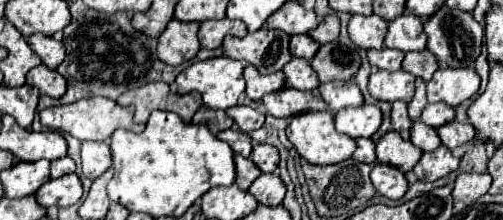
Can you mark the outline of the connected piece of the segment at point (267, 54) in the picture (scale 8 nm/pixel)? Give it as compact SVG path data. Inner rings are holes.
M267 27L255 33L247 33L245 37L227 35L221 47L227 57L251 63L263 75L283 69L283 65L293 57L289 51L289 35Z

